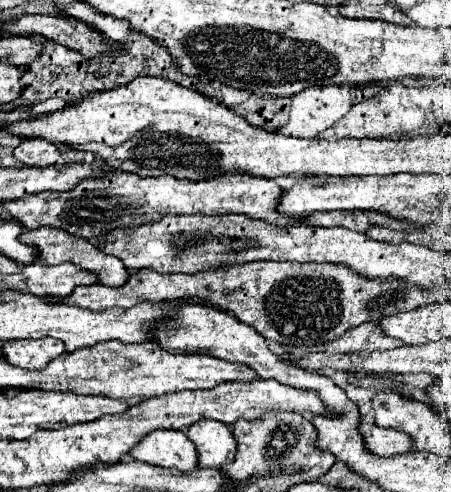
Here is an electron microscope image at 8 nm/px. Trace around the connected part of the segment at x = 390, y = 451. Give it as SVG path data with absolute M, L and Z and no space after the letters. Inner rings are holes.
M360 424L358 432L364 438L364 446L368 452L376 456L394 456L404 454L412 450L412 442L402 432L396 432L392 428L380 428L376 424Z

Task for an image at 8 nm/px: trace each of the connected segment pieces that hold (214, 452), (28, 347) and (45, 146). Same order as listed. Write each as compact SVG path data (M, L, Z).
M200 420L188 428L186 436L198 452L198 468L224 468L234 460L236 442L226 424L218 420Z
M40 338L40 340L8 340L2 346L2 356L8 364L24 368L24 370L40 370L46 368L56 356L64 352L64 344L56 338Z
M28 138L14 150L14 156L26 166L52 166L58 162L60 150L48 140Z

